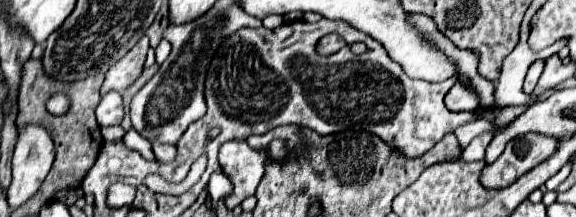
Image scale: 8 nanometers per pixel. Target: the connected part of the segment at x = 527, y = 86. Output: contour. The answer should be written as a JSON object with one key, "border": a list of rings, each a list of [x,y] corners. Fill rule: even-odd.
{"border":[[[536,61],[530,69],[528,69],[528,75],[526,75],[526,81],[524,81],[524,93],[532,93],[532,89],[536,87],[538,79],[540,79],[540,73],[544,69],[544,61]]]}

